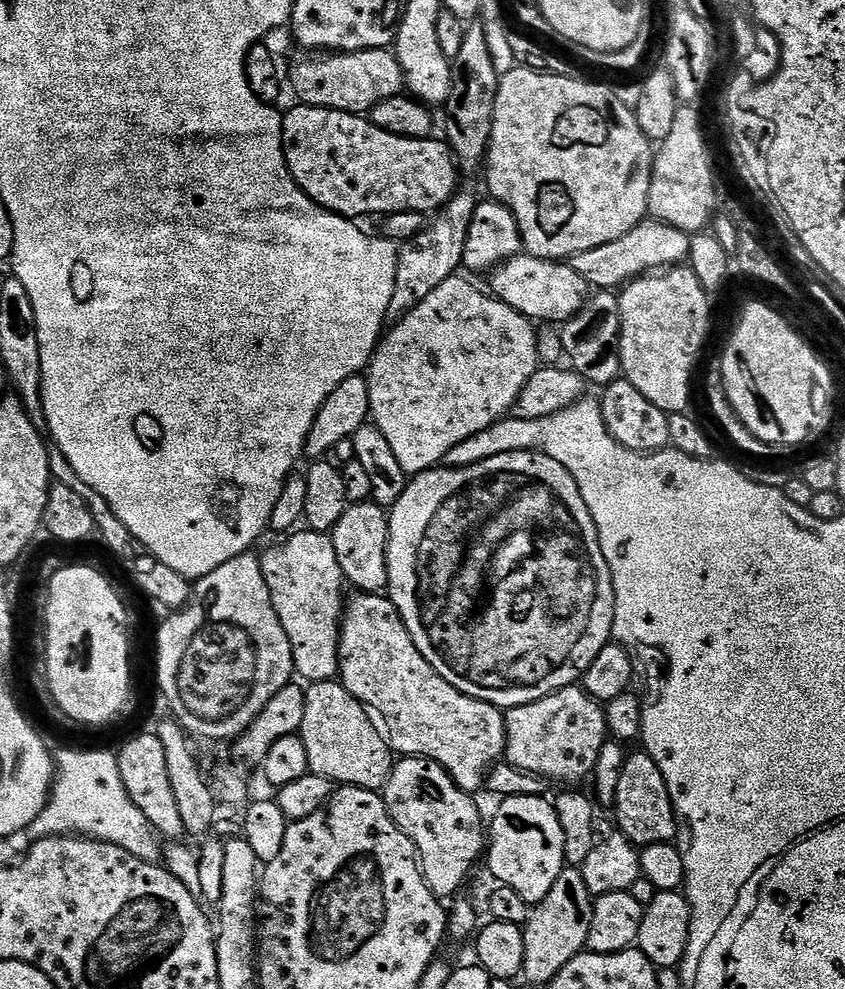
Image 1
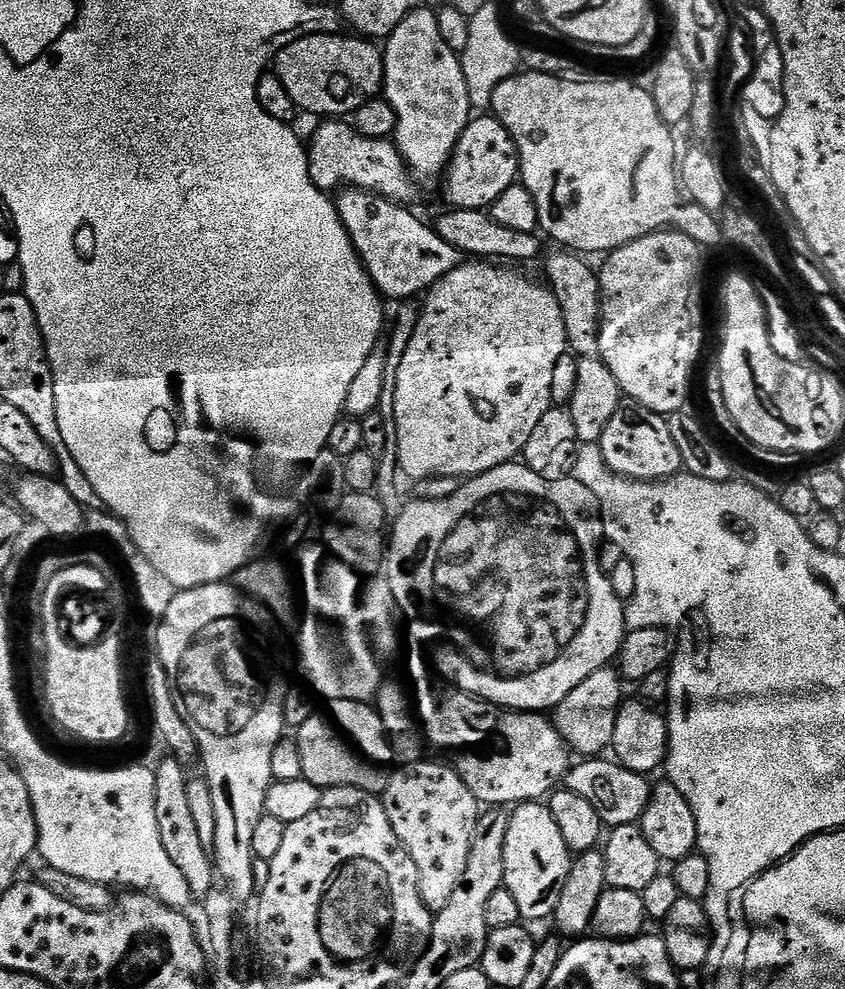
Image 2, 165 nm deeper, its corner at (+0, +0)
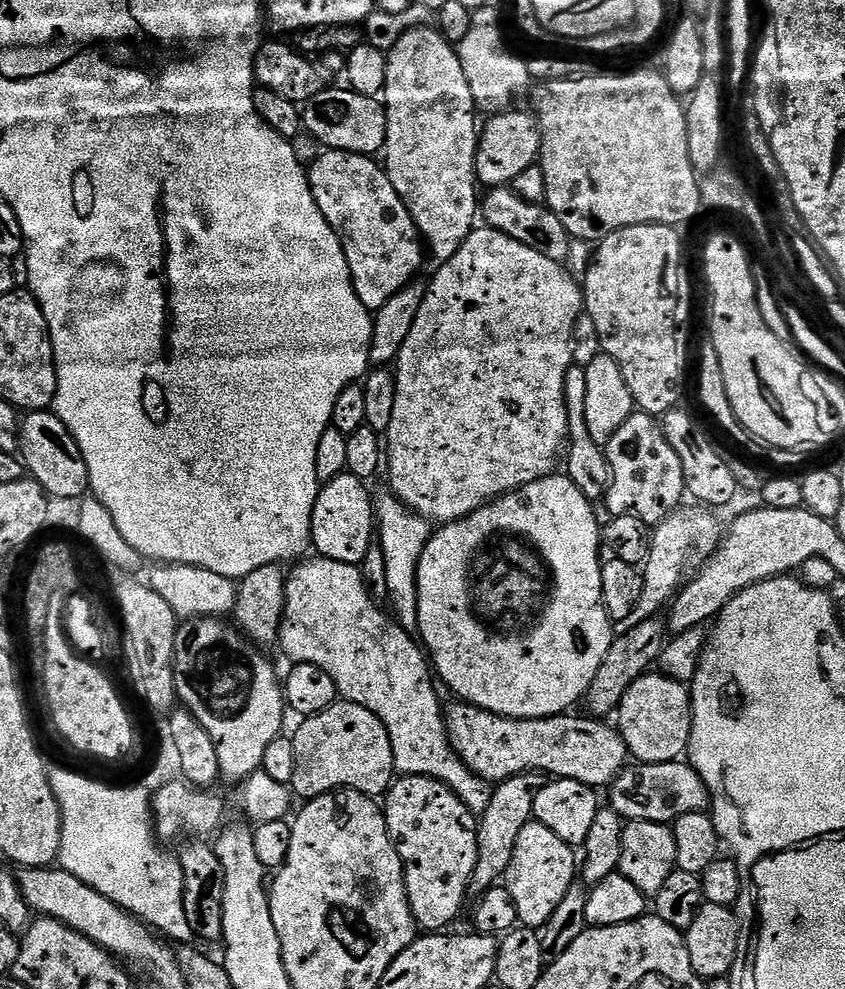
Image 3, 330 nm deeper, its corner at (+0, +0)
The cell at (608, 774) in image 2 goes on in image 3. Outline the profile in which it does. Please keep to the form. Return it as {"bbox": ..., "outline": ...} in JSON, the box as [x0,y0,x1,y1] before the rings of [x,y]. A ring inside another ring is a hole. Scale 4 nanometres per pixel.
{"bbox":[607,760,710,825],"outline":[[[680,760],[661,764],[633,763],[612,781],[607,792],[607,803],[625,821],[641,820],[671,825],[686,814],[705,811],[710,804],[708,791],[698,773],[691,764]]]}

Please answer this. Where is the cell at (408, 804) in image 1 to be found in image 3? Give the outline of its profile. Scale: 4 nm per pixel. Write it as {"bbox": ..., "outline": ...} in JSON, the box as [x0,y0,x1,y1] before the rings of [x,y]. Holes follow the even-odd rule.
{"bbox":[382,776,478,934],"outline":[[[400,776],[393,779],[382,800],[384,821],[400,861],[404,864],[404,885],[412,917],[425,933],[436,934],[452,924],[464,908],[464,899],[470,896],[474,866],[478,862],[477,817],[454,794],[450,786],[429,776]]]}

